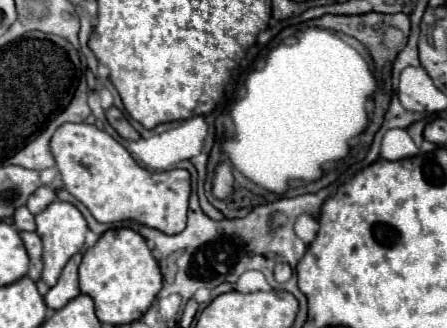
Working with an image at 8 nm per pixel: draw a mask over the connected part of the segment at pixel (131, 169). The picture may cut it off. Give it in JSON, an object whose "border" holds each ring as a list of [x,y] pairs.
{"border":[[[85,122],[61,124],[49,146],[63,186],[89,208],[97,222],[111,224],[119,220],[137,220],[167,234],[177,234],[185,228],[191,192],[187,170],[145,170],[135,164],[129,152],[115,138]]]}

